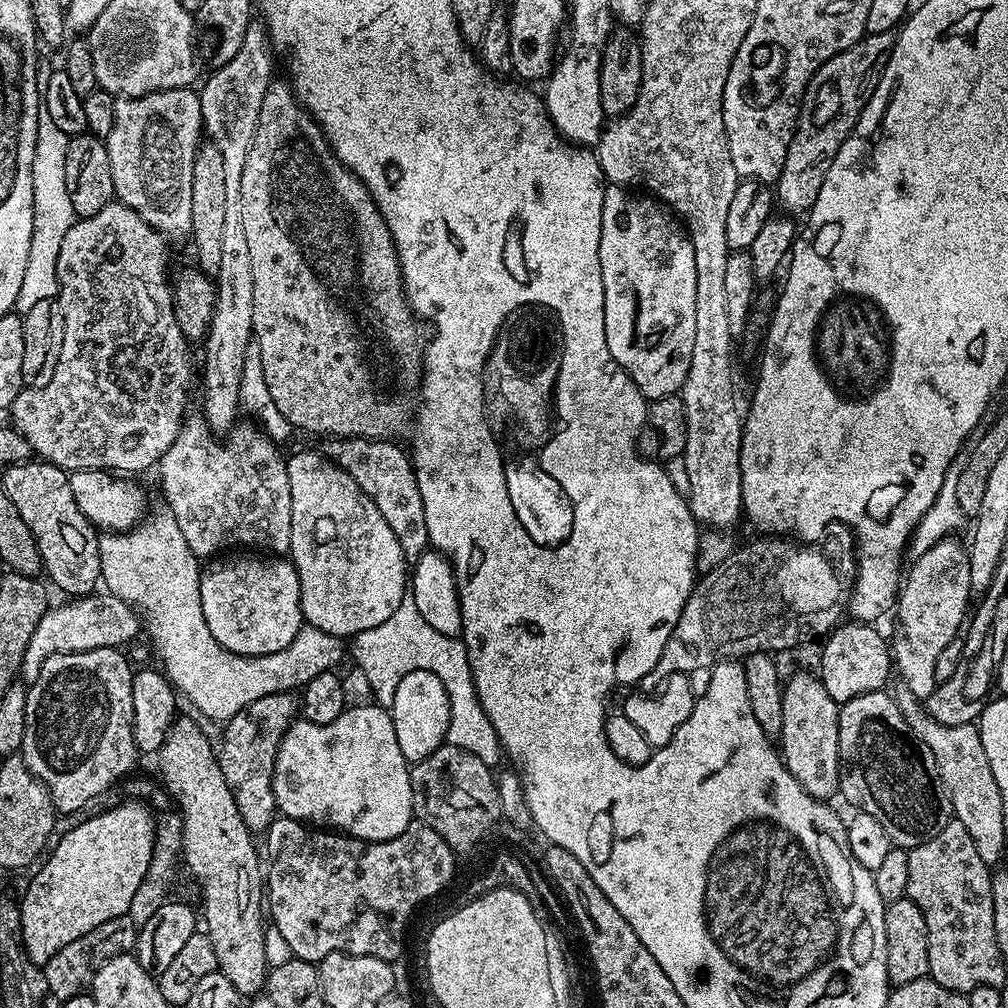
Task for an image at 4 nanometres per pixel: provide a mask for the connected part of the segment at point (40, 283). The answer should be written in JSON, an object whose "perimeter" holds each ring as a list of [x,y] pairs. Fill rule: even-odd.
{"perimeter":[[[41,110],[38,114],[38,142],[34,146],[34,162],[32,163],[32,185],[34,186],[34,234],[30,238],[30,258],[26,258],[26,275],[22,278],[22,286],[18,289],[15,311],[23,314],[38,302],[53,299],[59,293],[58,286],[58,250],[62,250],[62,238],[71,230],[78,217],[74,210],[74,202],[70,202],[70,190],[66,190],[66,150],[70,137],[62,134],[51,119],[50,114]]]}

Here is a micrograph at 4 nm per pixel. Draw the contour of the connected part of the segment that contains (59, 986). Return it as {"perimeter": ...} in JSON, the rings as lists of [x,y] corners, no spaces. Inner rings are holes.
{"perimeter":[[[119,916],[111,919],[102,926],[95,927],[82,938],[75,939],[74,942],[68,943],[54,956],[43,965],[46,974],[46,982],[49,983],[50,990],[54,996],[61,1002],[69,1000],[72,997],[83,995],[92,984],[97,970],[101,968],[110,958],[127,955],[135,949],[137,927],[130,926],[131,917]]]}

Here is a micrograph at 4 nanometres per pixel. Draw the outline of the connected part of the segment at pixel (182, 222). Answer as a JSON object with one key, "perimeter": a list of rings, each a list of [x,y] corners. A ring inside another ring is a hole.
{"perimeter":[[[171,88],[161,92],[148,92],[145,96],[116,100],[114,130],[106,137],[110,154],[110,174],[114,174],[115,199],[130,206],[154,231],[175,242],[191,237],[192,219],[190,202],[194,195],[190,182],[194,182],[194,158],[202,143],[204,119],[199,95],[192,88]]]}

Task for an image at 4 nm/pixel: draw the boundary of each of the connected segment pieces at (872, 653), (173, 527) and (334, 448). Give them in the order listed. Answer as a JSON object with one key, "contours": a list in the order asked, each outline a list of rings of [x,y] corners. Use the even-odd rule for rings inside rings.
{"contours":[[[[868,622],[841,623],[828,633],[823,644],[818,675],[826,686],[826,694],[830,694],[836,704],[845,704],[850,698],[858,698],[858,694],[879,692],[885,687],[888,670],[894,665],[889,641],[876,626]]],[[[161,510],[161,512],[158,512],[156,514],[149,513],[146,517],[141,520],[139,524],[135,526],[135,528],[122,532],[119,534],[104,534],[100,536],[100,575],[102,577],[102,584],[103,587],[114,597],[122,598],[125,600],[128,604],[132,605],[133,608],[137,609],[139,612],[139,615],[142,617],[143,623],[146,625],[146,634],[148,632],[150,638],[148,638],[149,643],[151,644],[151,647],[153,648],[153,651],[156,653],[158,652],[158,656],[162,662],[161,669],[164,673],[164,675],[167,677],[167,679],[171,682],[172,687],[176,689],[177,693],[181,697],[184,696],[186,699],[189,700],[190,703],[193,704],[194,707],[197,708],[198,711],[201,712],[202,715],[205,716],[208,720],[220,720],[219,722],[226,722],[230,718],[234,718],[234,714],[238,714],[238,710],[242,710],[246,706],[250,706],[250,702],[258,702],[258,698],[266,698],[270,694],[278,694],[279,692],[290,692],[295,693],[297,690],[303,689],[303,686],[306,682],[310,682],[310,678],[318,678],[318,674],[322,674],[323,672],[331,672],[333,670],[339,669],[341,666],[340,659],[343,658],[343,656],[346,656],[346,644],[341,637],[335,636],[334,634],[326,634],[326,630],[318,630],[314,626],[310,626],[309,624],[304,624],[301,626],[301,628],[298,630],[298,634],[294,634],[294,642],[290,642],[290,646],[286,646],[286,650],[278,650],[274,654],[262,654],[261,656],[239,656],[238,654],[234,654],[230,650],[226,650],[223,648],[222,645],[220,645],[217,640],[214,638],[214,634],[210,634],[210,626],[206,626],[206,614],[202,614],[202,594],[200,593],[200,573],[202,571],[202,564],[201,561],[195,556],[195,554],[192,553],[190,550],[190,546],[186,546],[186,538],[182,538],[182,530],[178,527],[178,522],[175,522],[174,516],[171,514],[171,512],[167,510]]],[[[361,436],[328,438],[323,441],[323,455],[327,456],[340,468],[344,468],[362,486],[362,490],[378,506],[382,518],[390,530],[394,530],[394,538],[398,538],[398,546],[402,546],[405,560],[415,562],[429,551],[428,531],[426,530],[426,509],[422,506],[422,494],[418,494],[418,478],[412,469],[412,462],[407,451],[399,447],[399,443],[391,440],[367,440]]]]}

